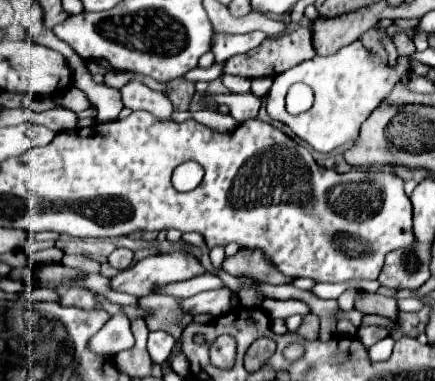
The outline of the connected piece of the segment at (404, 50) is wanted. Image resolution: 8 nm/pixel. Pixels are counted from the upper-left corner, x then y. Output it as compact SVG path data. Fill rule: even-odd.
M404 31L394 33L394 35L392 35L392 41L394 41L394 45L396 45L396 49L398 49L398 55L400 55L400 57L408 57L408 55L412 55L412 53L416 51L416 47L414 47L412 39L410 39Z

